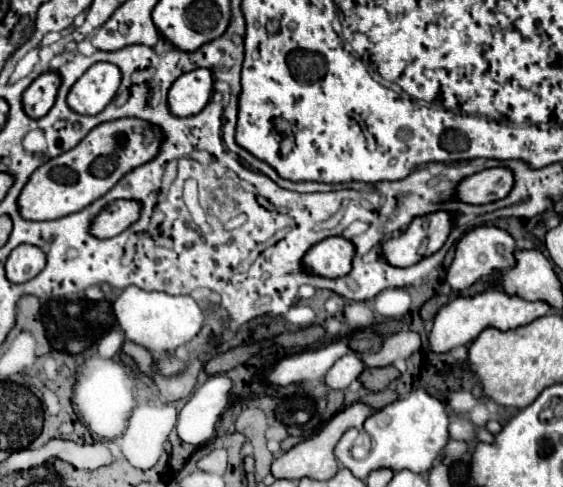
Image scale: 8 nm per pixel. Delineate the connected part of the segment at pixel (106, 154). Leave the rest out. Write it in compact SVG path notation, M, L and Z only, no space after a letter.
M126 117L100 123L74 149L46 161L32 173L18 199L22 217L30 221L46 221L82 211L106 195L128 171L152 161L158 155L162 141L162 129L144 119Z

